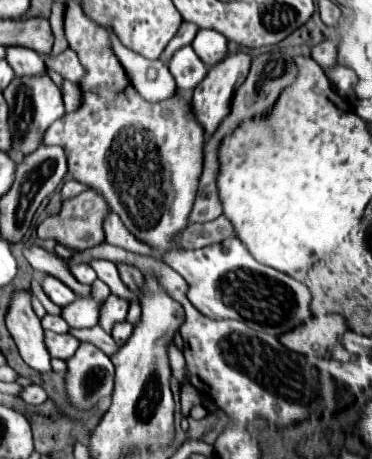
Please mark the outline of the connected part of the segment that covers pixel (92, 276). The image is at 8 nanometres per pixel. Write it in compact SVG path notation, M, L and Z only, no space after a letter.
M72 265L70 267L70 273L80 281L80 283L86 283L86 285L92 285L96 281L96 271L90 267L90 265Z

